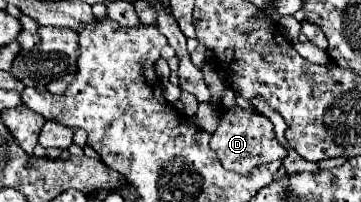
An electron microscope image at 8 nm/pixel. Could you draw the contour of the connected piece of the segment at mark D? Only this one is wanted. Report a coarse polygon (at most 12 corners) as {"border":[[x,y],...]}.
{"border":[[223,112],[211,150],[223,168],[249,172],[287,152],[269,118]]}

